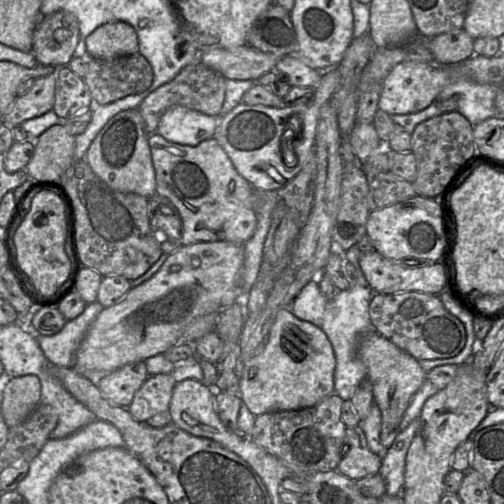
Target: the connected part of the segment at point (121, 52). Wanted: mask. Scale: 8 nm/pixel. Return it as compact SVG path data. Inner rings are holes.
M124 21L103 24L85 40L87 54L93 59L112 59L139 52L135 29Z

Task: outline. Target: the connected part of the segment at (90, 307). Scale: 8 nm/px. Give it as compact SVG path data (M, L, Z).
M96 300L87 304L85 310L78 317L67 321L57 334L36 335L38 345L51 365L73 368L76 353L88 329L104 308Z

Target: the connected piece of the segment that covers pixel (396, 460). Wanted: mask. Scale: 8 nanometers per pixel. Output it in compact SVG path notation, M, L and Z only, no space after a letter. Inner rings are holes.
M420 417L414 419L404 430L399 431L392 445L382 454L378 474L383 478L385 494L389 496L397 496L402 493L405 459L419 424Z

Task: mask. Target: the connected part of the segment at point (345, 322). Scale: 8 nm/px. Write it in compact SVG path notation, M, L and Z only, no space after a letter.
M356 244L345 251L345 259L355 266L356 284L339 291L333 298L326 298L314 280L304 286L290 306L299 319L319 327L329 339L335 355L334 393L343 401L350 400L359 382L367 376L367 370L357 353L358 340L362 334L377 332L370 320L369 304L375 293L369 286L359 266L361 252Z

